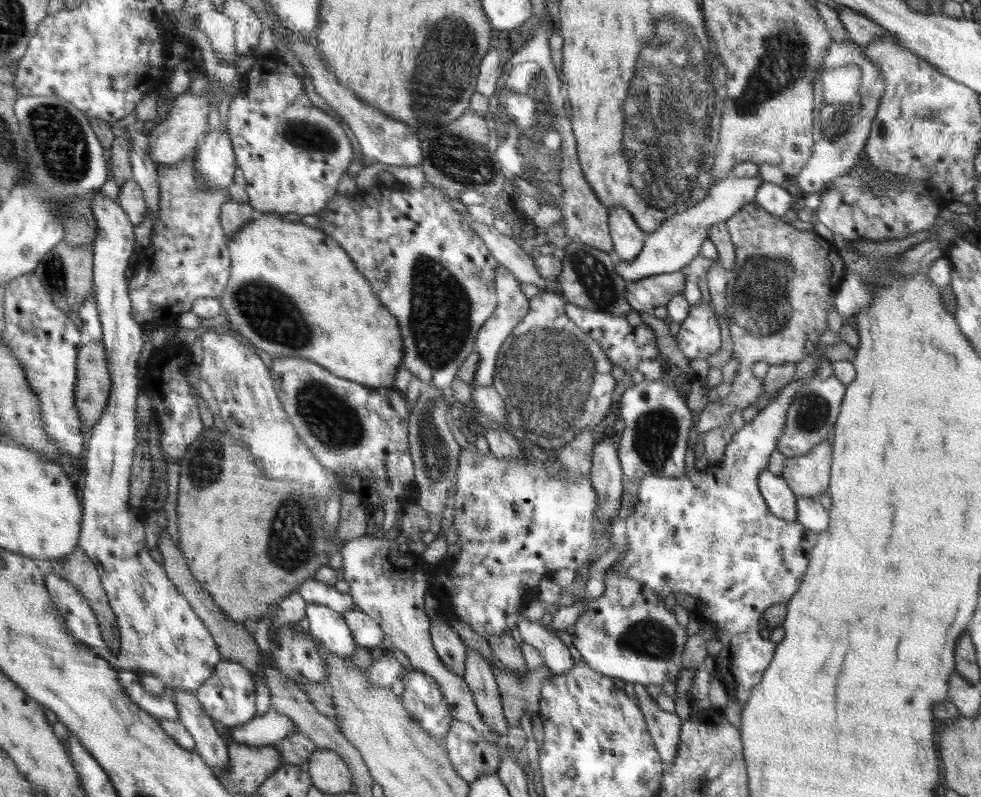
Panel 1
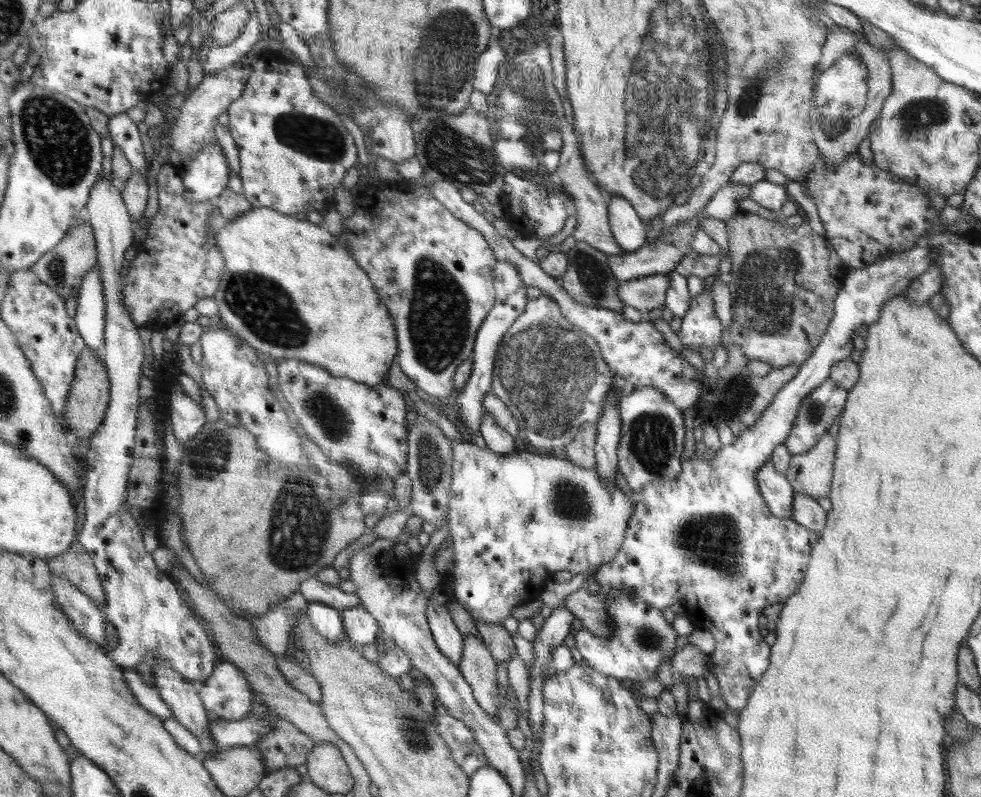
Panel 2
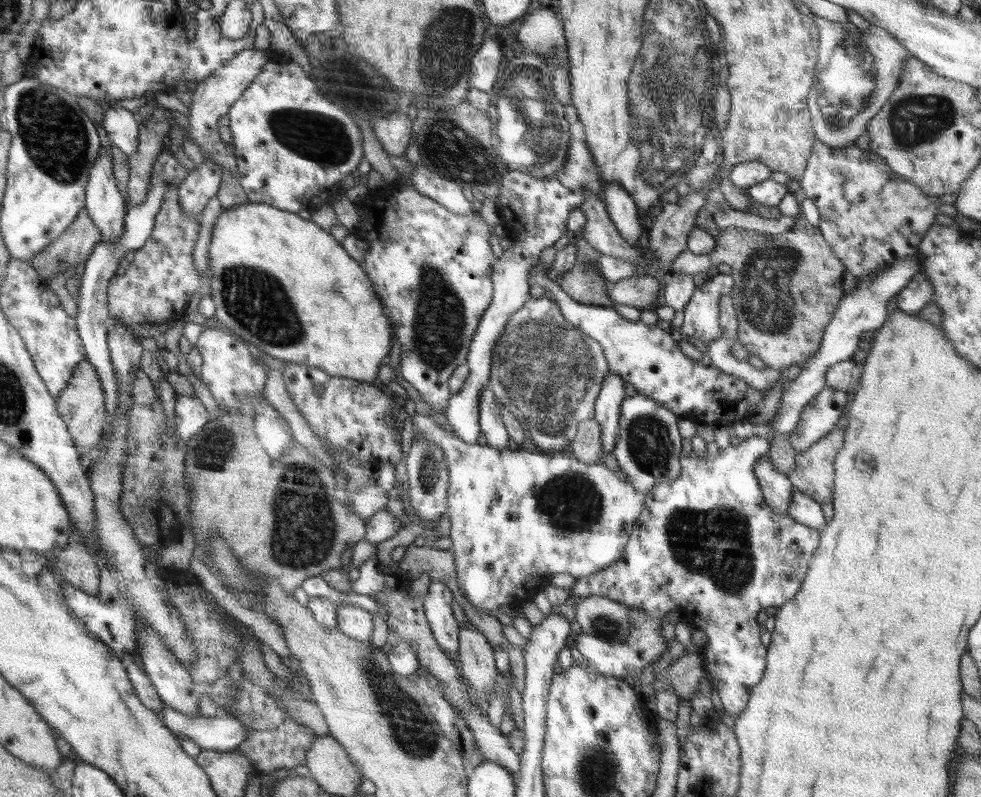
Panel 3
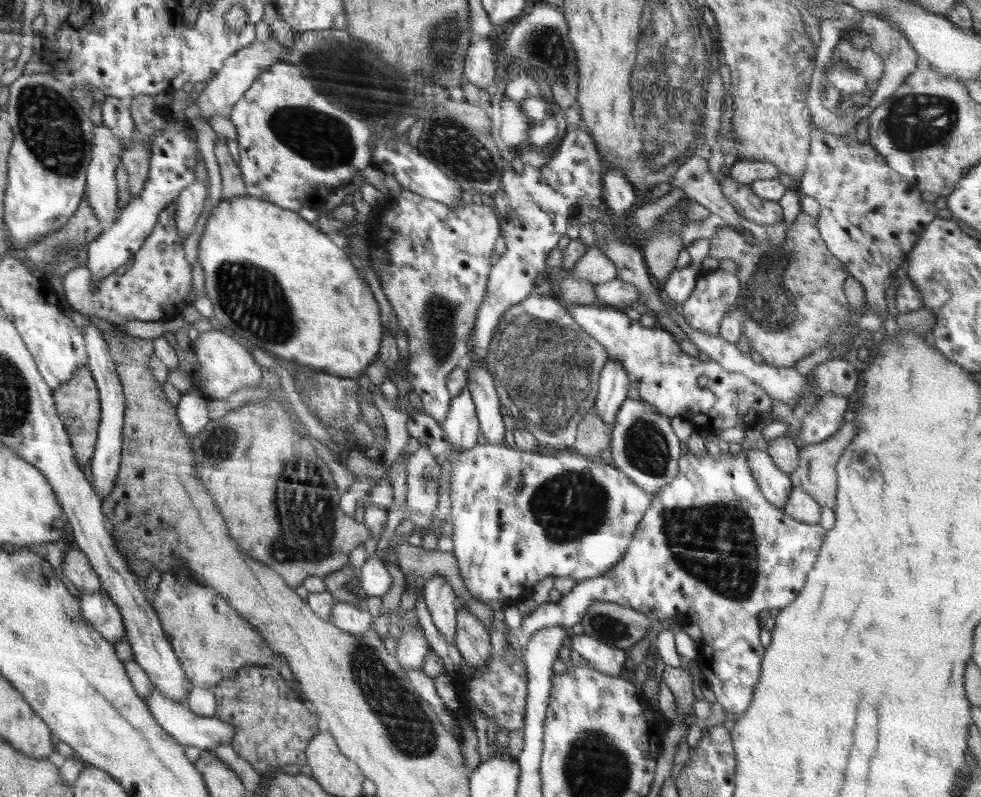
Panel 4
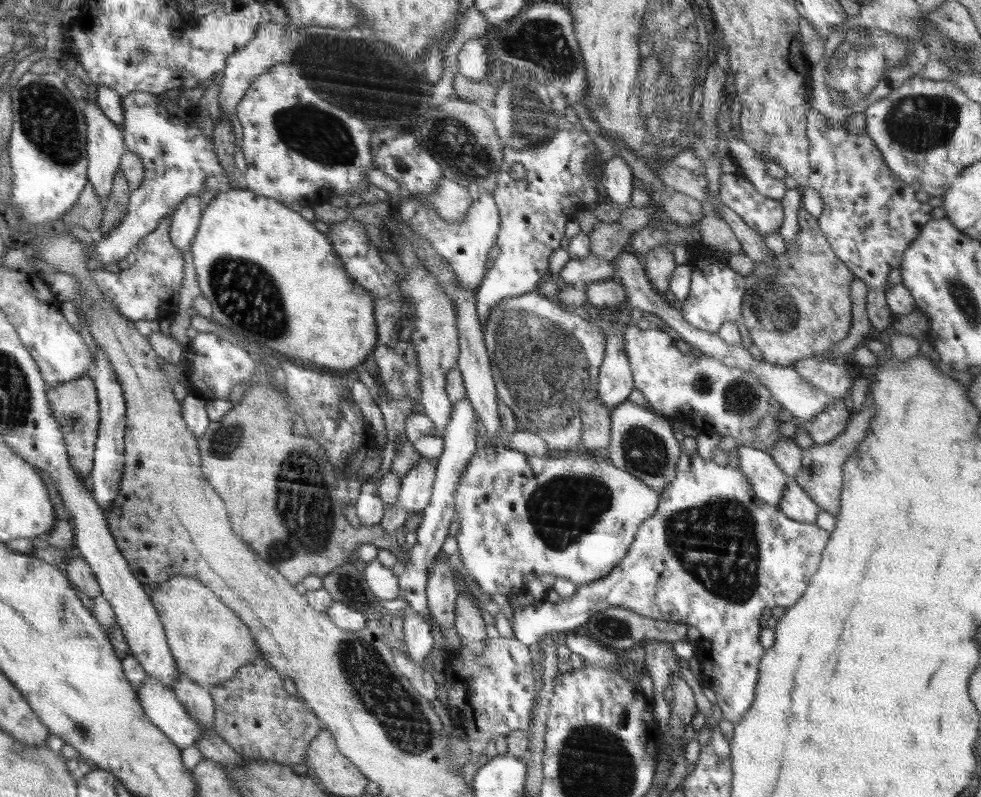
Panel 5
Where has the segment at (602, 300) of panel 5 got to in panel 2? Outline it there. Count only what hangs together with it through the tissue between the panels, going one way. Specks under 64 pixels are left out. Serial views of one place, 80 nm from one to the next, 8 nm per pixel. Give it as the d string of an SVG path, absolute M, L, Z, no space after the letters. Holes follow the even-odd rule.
M653 274L647 277L624 281L618 288L618 299L644 314L665 304L666 292L670 288L667 274Z

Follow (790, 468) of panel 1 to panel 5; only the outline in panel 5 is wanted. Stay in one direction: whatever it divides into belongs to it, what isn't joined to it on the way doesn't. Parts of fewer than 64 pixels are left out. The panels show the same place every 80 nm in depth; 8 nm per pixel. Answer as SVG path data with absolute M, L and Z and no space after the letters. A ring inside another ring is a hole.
M868 403L862 411L856 411L856 414L851 416L844 432L838 435L832 442L818 446L815 445L803 451L801 471L794 477L793 481L798 483L808 493L808 496L821 510L827 510L834 516L838 516L844 482L843 464L851 453L859 447L864 437L868 435L868 425L872 423L874 413L875 408L872 404Z

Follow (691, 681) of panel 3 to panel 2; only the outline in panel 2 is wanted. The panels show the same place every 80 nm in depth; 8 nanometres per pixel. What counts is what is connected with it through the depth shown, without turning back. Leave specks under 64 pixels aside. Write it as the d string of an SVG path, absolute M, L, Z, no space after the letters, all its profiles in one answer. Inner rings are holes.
M687 643L682 648L678 648L671 664L674 683L685 682L688 685L690 679L697 679L699 676L704 677L709 673L707 669L709 655L702 653L692 643Z

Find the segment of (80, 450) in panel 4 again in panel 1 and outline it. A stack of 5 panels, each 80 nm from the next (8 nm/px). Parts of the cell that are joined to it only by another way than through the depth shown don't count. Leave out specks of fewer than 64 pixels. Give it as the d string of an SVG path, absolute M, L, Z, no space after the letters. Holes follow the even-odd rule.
M87 340L79 350L79 382L75 390L75 407L84 426L96 427L110 402L111 375L107 350L102 340Z

